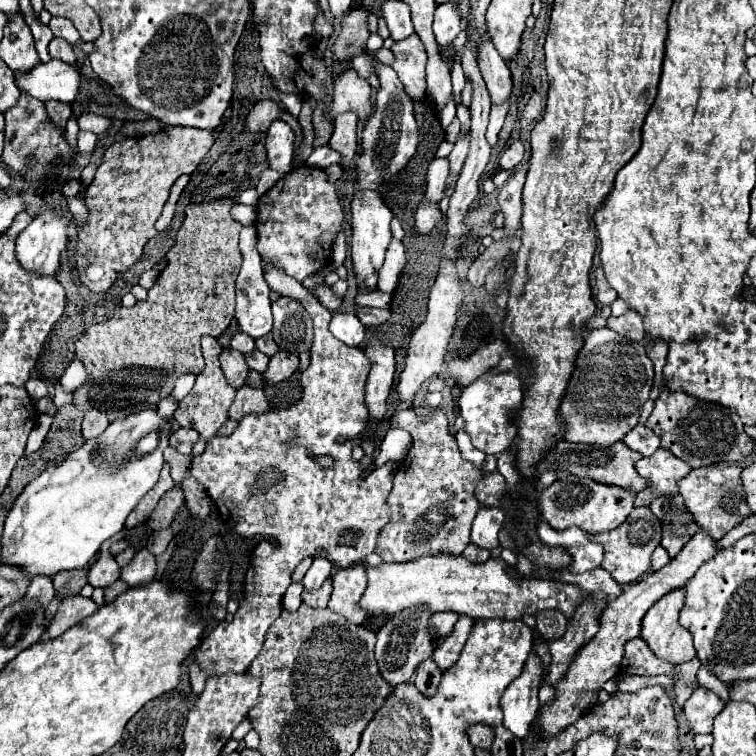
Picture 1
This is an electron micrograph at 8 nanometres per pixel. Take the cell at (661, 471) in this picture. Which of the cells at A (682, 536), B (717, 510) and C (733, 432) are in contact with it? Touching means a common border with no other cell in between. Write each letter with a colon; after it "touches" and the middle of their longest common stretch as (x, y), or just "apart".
A: touches (663, 495)
B: touches (680, 479)
C: touches (677, 456)

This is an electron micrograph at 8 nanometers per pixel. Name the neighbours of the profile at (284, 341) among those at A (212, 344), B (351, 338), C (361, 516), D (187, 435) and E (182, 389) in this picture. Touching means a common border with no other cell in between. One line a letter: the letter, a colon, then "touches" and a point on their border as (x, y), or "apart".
A: apart
B: apart
C: touches (307, 313)
D: apart
E: apart

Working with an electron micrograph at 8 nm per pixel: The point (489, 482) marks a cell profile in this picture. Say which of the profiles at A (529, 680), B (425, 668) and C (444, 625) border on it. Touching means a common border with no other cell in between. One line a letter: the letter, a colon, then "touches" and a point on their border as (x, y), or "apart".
A: apart
B: apart
C: apart

